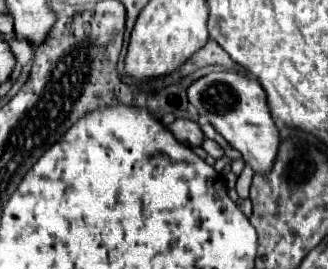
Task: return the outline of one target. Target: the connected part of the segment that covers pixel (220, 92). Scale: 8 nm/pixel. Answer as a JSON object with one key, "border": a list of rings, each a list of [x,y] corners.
{"border":[[[230,70],[210,72],[188,86],[188,100],[196,106],[198,114],[206,116],[216,132],[242,154],[244,162],[248,162],[254,172],[264,174],[272,168],[280,136],[268,110],[266,92],[262,90],[258,80]]]}

